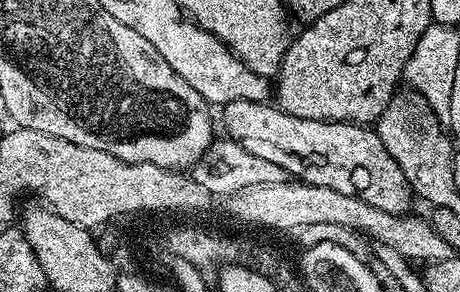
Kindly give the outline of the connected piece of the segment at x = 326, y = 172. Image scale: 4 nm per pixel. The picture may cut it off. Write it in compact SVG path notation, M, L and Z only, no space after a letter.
M230 101L223 104L227 138L233 139L246 153L274 161L296 181L338 189L350 197L358 197L374 209L403 215L414 202L412 187L406 181L398 161L390 157L378 133L368 125L337 123L327 119L303 119L287 115L271 102Z

